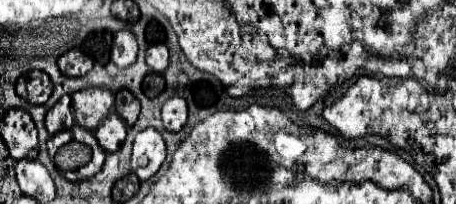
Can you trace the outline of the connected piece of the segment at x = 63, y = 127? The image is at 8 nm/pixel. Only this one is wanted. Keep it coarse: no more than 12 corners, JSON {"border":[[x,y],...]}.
{"border":[[64,95],[48,113],[50,135],[74,125],[72,99]]}

